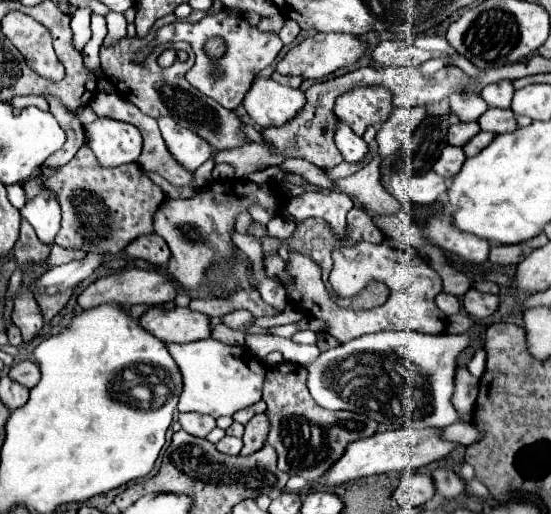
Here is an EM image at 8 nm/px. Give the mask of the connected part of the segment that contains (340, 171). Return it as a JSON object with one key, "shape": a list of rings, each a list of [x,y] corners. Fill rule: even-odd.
{"shape":[[[371,152],[367,154],[367,158],[365,158],[365,162],[361,164],[361,166],[357,166],[357,164],[347,164],[347,162],[341,162],[341,164],[337,164],[335,168],[331,168],[327,174],[329,174],[329,178],[333,178],[333,180],[337,180],[337,178],[345,178],[345,176],[351,176],[351,174],[355,174],[357,170],[361,170],[367,162],[369,162],[369,158],[371,158]]]}

